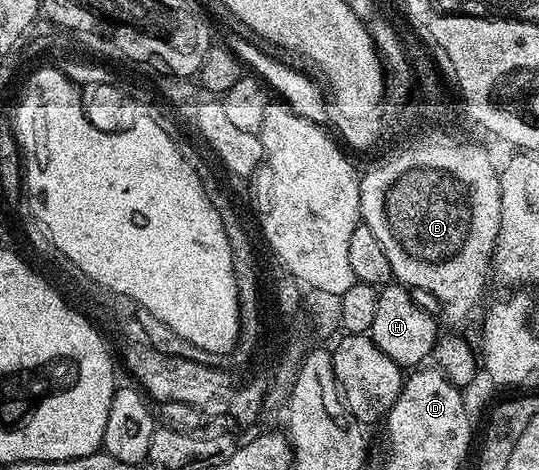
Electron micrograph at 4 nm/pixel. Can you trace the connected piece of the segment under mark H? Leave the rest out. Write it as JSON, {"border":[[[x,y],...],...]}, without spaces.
{"border":[[[390,283],[379,292],[379,307],[375,310],[375,323],[371,323],[368,336],[394,363],[402,367],[417,367],[430,360],[431,354],[436,350],[439,340],[437,333],[438,318],[420,309],[413,302],[414,294],[400,283]]]}

